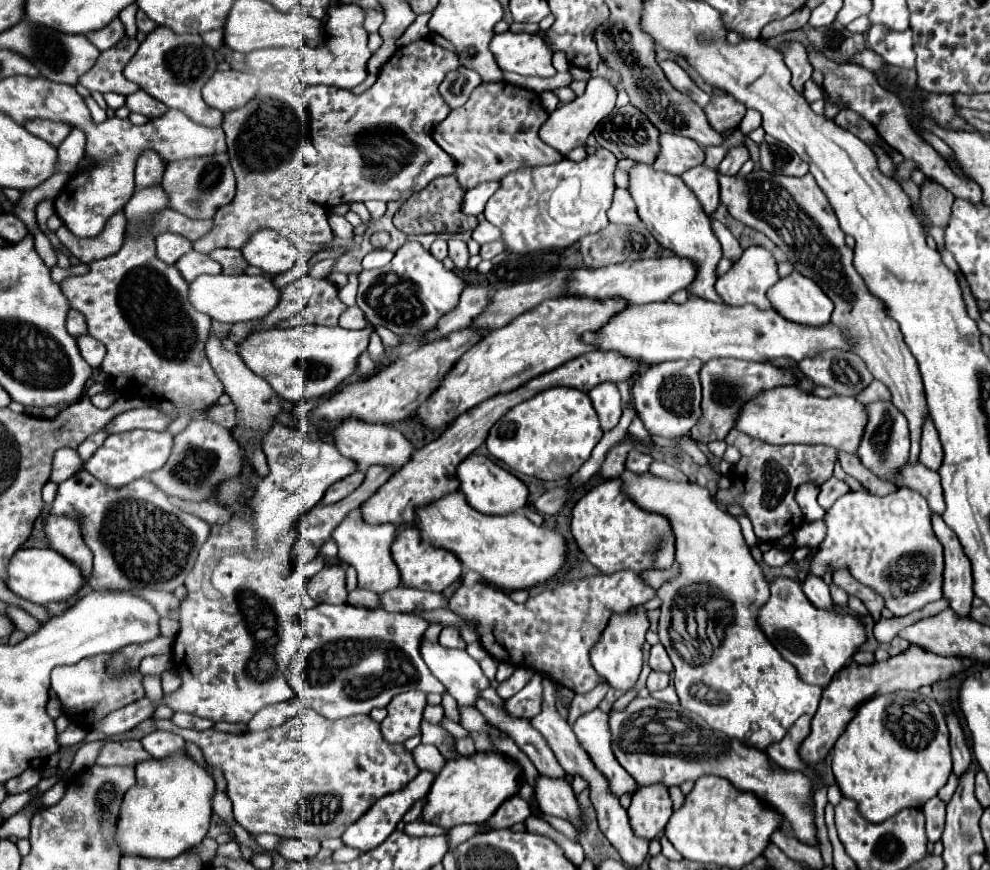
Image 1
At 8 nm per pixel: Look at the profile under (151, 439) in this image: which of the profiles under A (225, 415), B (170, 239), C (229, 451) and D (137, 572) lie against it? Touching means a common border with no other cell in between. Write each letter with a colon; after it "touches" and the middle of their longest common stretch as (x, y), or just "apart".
A: apart
B: apart
C: touches (167, 459)
D: touches (112, 486)

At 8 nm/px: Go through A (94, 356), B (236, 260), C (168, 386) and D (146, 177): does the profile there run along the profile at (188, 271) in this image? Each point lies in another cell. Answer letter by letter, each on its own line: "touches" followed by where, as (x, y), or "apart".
A: apart
B: touches (216, 261)
C: touches (181, 274)
D: apart

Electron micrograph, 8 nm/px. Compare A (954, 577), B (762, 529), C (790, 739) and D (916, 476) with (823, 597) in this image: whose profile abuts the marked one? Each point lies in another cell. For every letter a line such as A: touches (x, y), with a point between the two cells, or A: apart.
A: apart
B: apart
C: apart
D: apart

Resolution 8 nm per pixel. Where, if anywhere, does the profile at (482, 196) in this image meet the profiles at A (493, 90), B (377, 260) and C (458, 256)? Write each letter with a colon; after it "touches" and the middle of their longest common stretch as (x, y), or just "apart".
A: touches (481, 183)
B: apart
C: apart

